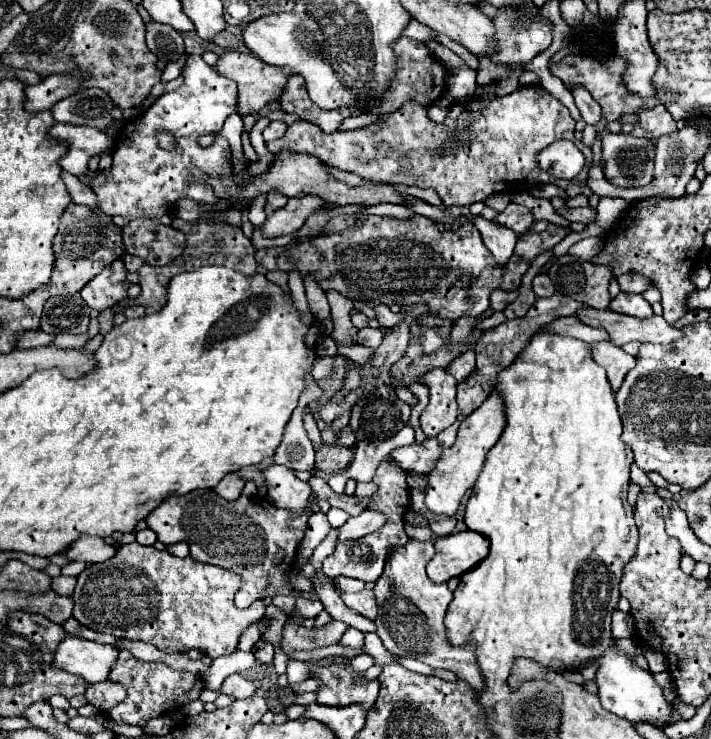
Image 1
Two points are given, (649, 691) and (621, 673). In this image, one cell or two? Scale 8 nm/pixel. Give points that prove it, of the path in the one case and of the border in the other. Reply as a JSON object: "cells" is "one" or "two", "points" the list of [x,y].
{"cells":"one","points":[[635,687]]}

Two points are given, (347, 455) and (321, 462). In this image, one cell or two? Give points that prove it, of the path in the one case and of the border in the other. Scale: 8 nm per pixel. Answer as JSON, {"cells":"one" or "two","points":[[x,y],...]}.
{"cells":"one","points":[[331,456]]}

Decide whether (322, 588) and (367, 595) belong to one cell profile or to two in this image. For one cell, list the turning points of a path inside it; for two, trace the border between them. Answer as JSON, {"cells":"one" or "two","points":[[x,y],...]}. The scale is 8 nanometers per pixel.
{"cells":"two","points":[[339,592],[347,608],[354,610],[357,614],[369,620],[375,621]]}

